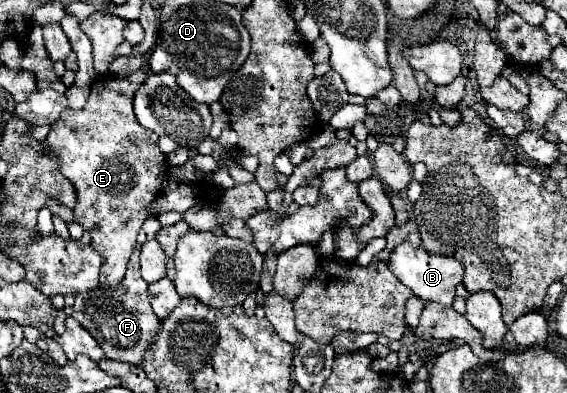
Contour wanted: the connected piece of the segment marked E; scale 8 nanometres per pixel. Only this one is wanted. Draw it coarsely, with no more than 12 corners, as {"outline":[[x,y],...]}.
{"outline":[[147,78],[93,88],[43,154],[117,286],[166,177],[133,114]]}

